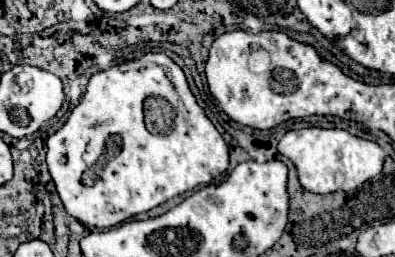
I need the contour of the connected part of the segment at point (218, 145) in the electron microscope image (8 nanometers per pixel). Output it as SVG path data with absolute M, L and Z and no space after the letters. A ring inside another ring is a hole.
M145 53L137 61L115 65L111 69L105 69L105 71L95 73L89 79L87 91L81 97L81 103L73 109L73 113L67 119L67 123L57 133L53 133L47 139L47 165L49 165L51 179L53 179L55 187L57 187L57 193L61 197L67 213L71 217L79 219L87 227L101 227L101 229L105 229L105 227L115 227L115 225L123 223L125 219L129 219L133 215L145 213L145 211L149 211L149 209L165 203L167 199L175 197L175 195L181 195L185 191L191 191L191 189L195 189L199 185L207 185L211 179L223 175L229 169L229 147L227 147L225 139L221 137L221 133L215 129L215 125L209 121L209 117L205 115L205 111L195 101L183 69L171 57L167 57L165 53Z

